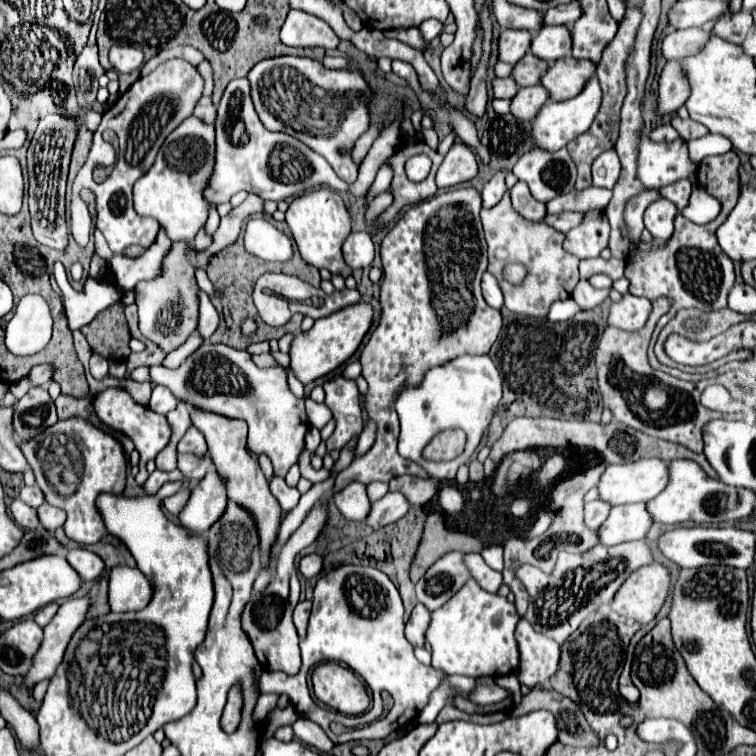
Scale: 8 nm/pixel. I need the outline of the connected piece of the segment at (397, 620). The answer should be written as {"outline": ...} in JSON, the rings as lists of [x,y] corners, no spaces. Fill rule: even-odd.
{"outline":[[[339,566],[329,574],[321,576],[315,584],[309,630],[307,638],[301,642],[303,666],[299,674],[287,676],[281,672],[263,672],[261,692],[287,694],[297,714],[317,722],[335,744],[349,740],[363,740],[363,738],[387,738],[391,732],[405,728],[407,724],[417,720],[419,712],[427,706],[429,696],[447,678],[445,672],[415,660],[413,646],[403,636],[403,626],[405,626],[403,602],[395,584],[389,580],[387,574],[383,574],[377,568]],[[327,660],[339,664],[343,662],[345,666],[349,666],[355,674],[359,674],[367,682],[371,690],[387,690],[395,700],[391,712],[383,720],[375,720],[363,728],[355,728],[341,736],[335,736],[329,728],[329,724],[337,720],[335,712],[321,710],[313,702],[307,686],[309,668]]]}

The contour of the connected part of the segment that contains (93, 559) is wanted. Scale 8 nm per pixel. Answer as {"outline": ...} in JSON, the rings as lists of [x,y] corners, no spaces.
{"outline":[[[75,548],[67,552],[67,562],[79,572],[85,582],[97,582],[101,572],[105,572],[105,562],[91,550]]]}

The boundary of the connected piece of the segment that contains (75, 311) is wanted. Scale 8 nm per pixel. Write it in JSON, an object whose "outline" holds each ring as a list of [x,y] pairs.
{"outline":[[[55,264],[53,278],[63,294],[63,306],[65,306],[69,330],[79,330],[81,326],[89,324],[93,316],[109,308],[121,296],[121,292],[117,292],[117,288],[113,288],[112,284],[91,276],[86,278],[83,292],[75,292],[61,264]]]}

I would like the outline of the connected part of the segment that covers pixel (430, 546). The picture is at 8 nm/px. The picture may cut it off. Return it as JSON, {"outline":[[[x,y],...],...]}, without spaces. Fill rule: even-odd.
{"outline":[[[433,512],[427,518],[425,534],[423,534],[421,546],[417,550],[415,562],[411,566],[411,580],[417,582],[425,574],[425,570],[431,568],[433,562],[439,560],[439,556],[443,556],[447,552],[459,550],[459,552],[469,554],[469,552],[481,552],[483,548],[485,546],[483,546],[483,542],[479,538],[475,538],[471,534],[465,534],[465,532],[449,530],[445,526],[443,514]]]}

